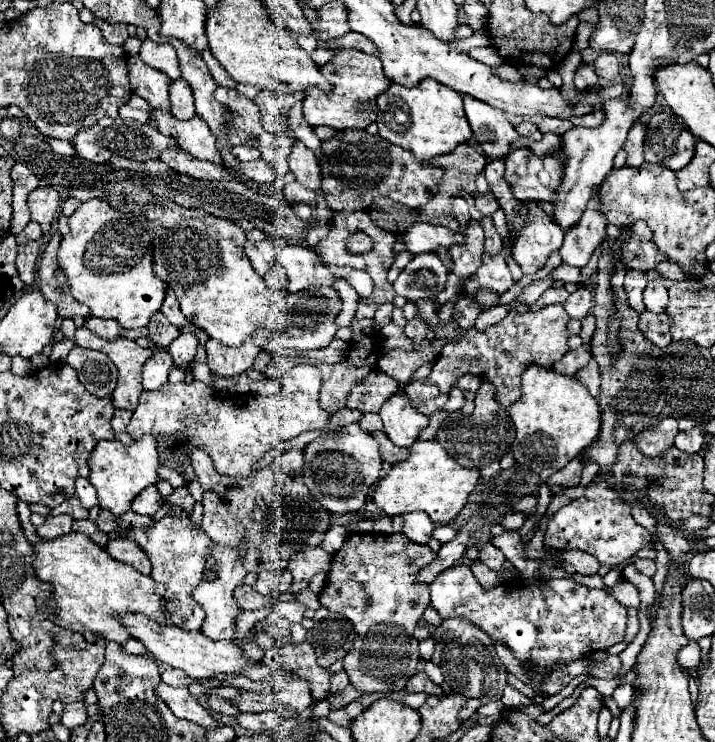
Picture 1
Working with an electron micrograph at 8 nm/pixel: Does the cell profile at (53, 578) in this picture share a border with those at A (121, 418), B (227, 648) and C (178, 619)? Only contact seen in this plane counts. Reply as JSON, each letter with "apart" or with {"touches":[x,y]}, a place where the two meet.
{"A":"apart","B":{"touches":[144,615]},"C":{"touches":[163,595]}}

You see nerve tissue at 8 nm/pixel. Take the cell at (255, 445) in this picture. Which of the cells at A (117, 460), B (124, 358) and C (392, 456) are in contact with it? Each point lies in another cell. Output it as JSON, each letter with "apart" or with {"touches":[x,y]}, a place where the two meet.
{"A":{"touches":[145,435]},"B":{"touches":[137,402]},"C":"apart"}

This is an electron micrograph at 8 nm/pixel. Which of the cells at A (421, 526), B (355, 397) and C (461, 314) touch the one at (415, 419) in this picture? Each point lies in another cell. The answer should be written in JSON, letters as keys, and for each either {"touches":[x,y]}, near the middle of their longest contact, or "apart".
{"A":"apart","B":{"touches":[388,399]},"C":"apart"}

